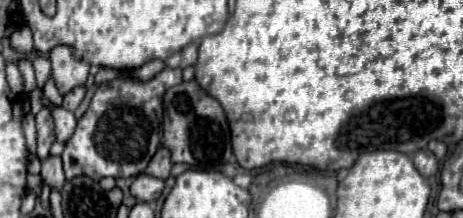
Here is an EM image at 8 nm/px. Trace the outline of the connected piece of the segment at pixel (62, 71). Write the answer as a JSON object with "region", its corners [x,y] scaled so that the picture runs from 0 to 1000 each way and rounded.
{"region":[[[121,206],[108,234],[108,289],[112,289],[112,353],[134,436],[186,381],[194,298],[186,280],[164,271],[160,225],[151,206]]]}

